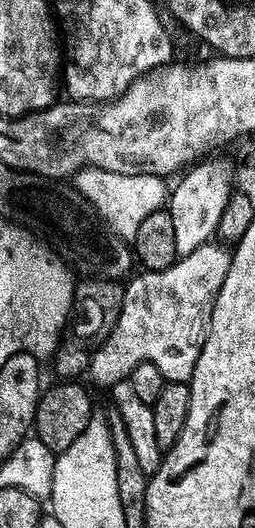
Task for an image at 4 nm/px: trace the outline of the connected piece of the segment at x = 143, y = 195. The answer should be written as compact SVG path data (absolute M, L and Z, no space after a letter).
M85 165L74 174L74 185L92 206L92 209L100 215L109 230L121 240L135 239L138 232L138 224L150 216L150 212L161 209L166 202L165 179L155 174L123 174L122 172L110 172L97 166Z

